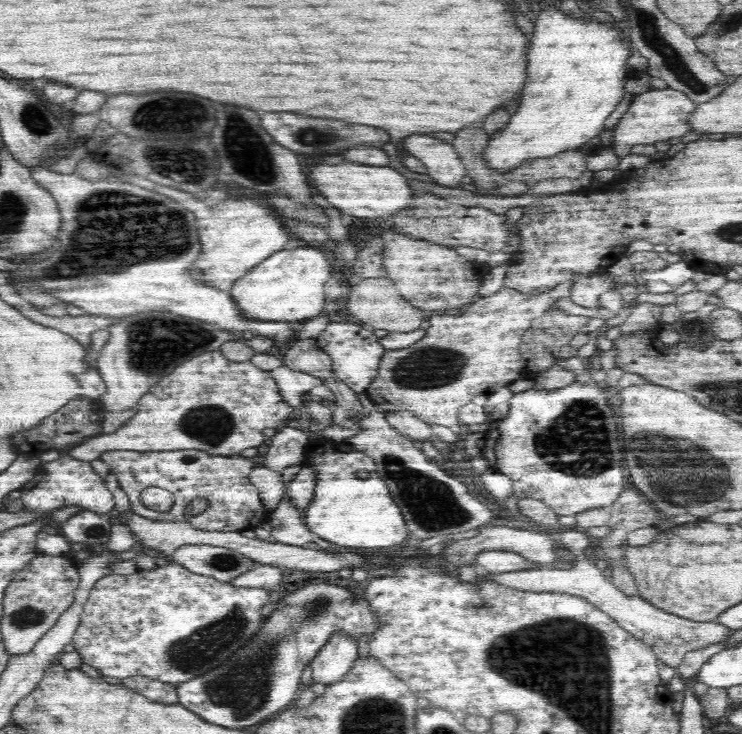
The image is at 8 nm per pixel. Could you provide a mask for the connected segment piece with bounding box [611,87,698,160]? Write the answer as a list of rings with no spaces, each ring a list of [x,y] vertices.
[[[667,87],[665,89],[651,89],[648,92],[636,95],[624,116],[615,126],[614,135],[611,138],[611,146],[616,156],[621,160],[631,154],[632,147],[652,146],[660,141],[677,141],[692,131],[687,120],[691,112],[698,104],[694,103],[686,94]]]

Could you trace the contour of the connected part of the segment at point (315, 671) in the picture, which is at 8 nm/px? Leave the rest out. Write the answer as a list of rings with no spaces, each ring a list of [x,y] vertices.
[[[336,632],[322,647],[312,660],[311,676],[315,683],[328,686],[332,682],[340,682],[340,679],[350,672],[350,668],[359,658],[358,647],[356,640],[341,632]]]

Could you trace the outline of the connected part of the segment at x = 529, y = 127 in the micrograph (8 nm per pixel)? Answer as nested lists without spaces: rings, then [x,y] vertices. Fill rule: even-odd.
[[[544,10],[538,18],[536,18],[536,26],[534,26],[534,38],[532,38],[532,48],[530,48],[530,52],[528,52],[528,68],[526,68],[526,84],[524,84],[524,88],[522,88],[522,100],[520,100],[520,106],[518,106],[518,110],[512,114],[512,118],[510,118],[510,122],[508,122],[508,126],[504,128],[504,130],[500,130],[500,132],[496,132],[492,138],[490,138],[490,144],[486,146],[486,150],[484,150],[484,160],[488,163],[488,167],[490,170],[494,171],[495,175],[500,176],[502,173],[506,173],[512,171],[513,169],[518,169],[522,164],[528,163],[528,160],[536,160],[536,158],[550,158],[550,156],[556,156],[560,154],[560,152],[564,152],[566,150],[574,150],[581,148],[581,146],[590,140],[590,138],[594,138],[594,136],[599,136],[604,130],[604,123],[606,122],[606,118],[608,118],[608,114],[612,114],[614,110],[616,110],[616,106],[618,106],[618,102],[622,100],[625,95],[624,89],[622,88],[622,84],[624,84],[624,78],[632,78],[633,76],[628,76],[630,74],[630,70],[626,68],[626,60],[628,60],[628,56],[630,56],[630,50],[628,50],[628,46],[632,46],[632,41],[630,41],[630,36],[625,40],[620,40],[620,36],[618,36],[618,32],[620,32],[620,28],[616,24],[598,24],[596,20],[603,20],[602,16],[592,16],[589,20],[592,22],[580,22],[582,19],[570,18],[570,16],[566,16],[566,14],[562,14],[562,12],[558,12],[558,10]]]

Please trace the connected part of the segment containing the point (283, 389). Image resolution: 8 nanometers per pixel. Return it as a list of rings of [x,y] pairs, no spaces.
[[[283,364],[269,373],[278,385],[281,402],[295,410],[296,415],[292,416],[294,419],[298,417],[300,412],[304,411],[309,391],[314,386],[322,384],[322,379],[305,372],[292,370]]]

